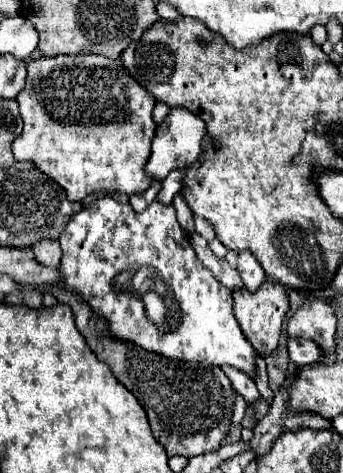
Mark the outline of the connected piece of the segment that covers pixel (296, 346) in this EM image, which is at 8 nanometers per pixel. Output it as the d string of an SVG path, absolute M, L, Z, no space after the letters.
M289 338L287 352L295 366L311 366L321 360L321 350L305 338Z

